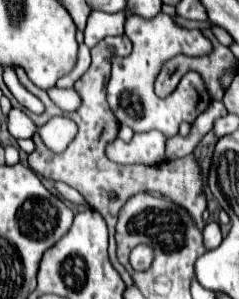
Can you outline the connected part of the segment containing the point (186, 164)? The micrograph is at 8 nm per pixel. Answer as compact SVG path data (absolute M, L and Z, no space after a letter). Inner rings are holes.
M108 36L108 38L100 40L98 46L92 48L90 68L74 84L74 90L80 94L82 104L76 112L70 114L74 118L74 122L78 124L78 134L74 136L70 146L62 154L56 154L56 152L48 150L44 146L44 142L40 142L38 134L34 134L32 140L36 144L36 150L32 154L28 154L28 164L36 174L40 174L44 178L50 178L50 180L66 182L68 186L78 190L84 196L86 204L102 214L102 218L108 224L108 232L110 232L110 262L118 270L118 274L124 276L126 270L122 268L122 264L116 258L114 226L116 226L120 208L126 204L126 200L130 196L134 196L138 192L158 192L158 194L166 196L170 202L174 202L176 206L184 208L190 214L190 218L202 218L202 212L206 210L206 198L202 194L200 168L198 168L194 156L178 158L174 162L162 162L158 166L120 166L120 164L110 162L106 158L106 154L104 154L106 144L114 142L116 136L118 136L118 120L114 118L114 114L112 114L112 110L108 108L108 102L106 102L106 84L108 84L108 78L110 78L110 64L112 64L110 48L114 48L114 56L128 56L132 52L132 42L130 42L128 36L116 36L116 38ZM104 130L106 130L106 142L102 142ZM110 192L116 192L118 198L112 200L108 196Z

